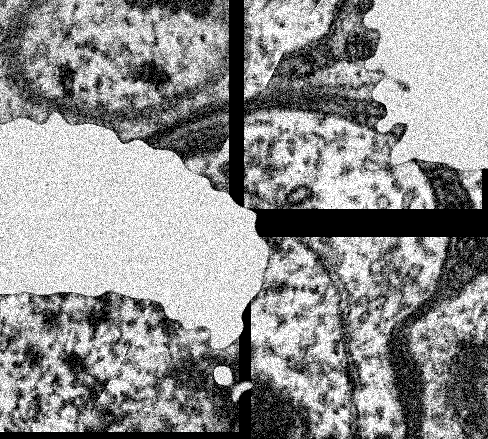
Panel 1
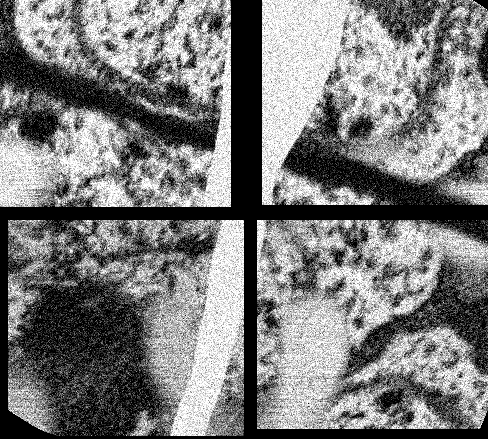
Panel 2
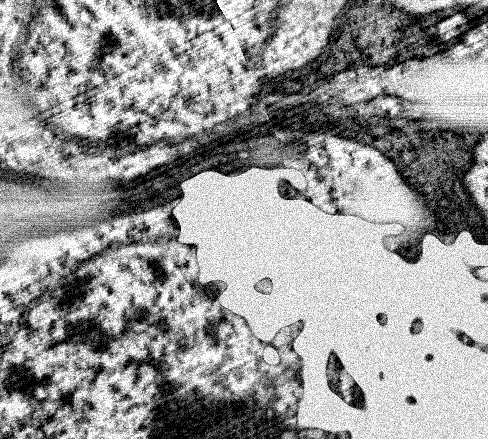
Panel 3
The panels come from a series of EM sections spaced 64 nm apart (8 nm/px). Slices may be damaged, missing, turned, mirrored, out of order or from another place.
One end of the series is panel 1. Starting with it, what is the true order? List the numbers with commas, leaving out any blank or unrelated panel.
1, 3, 2

